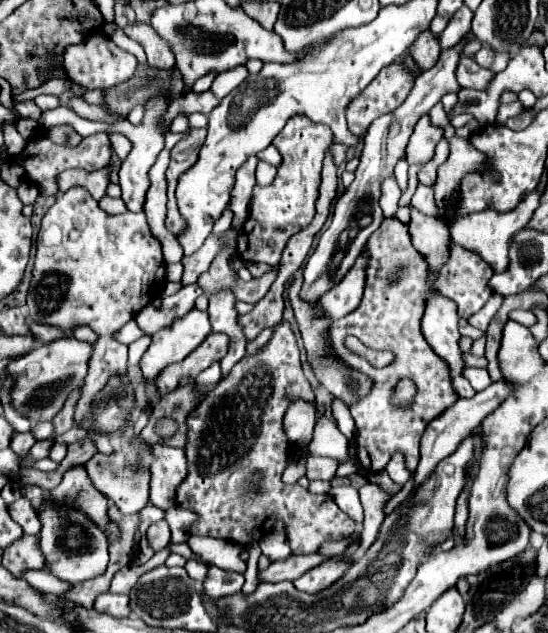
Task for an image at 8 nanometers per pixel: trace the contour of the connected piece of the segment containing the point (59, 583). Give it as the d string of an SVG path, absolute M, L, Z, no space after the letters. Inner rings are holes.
M29 572L27 576L25 576L25 580L33 586L33 588L37 588L37 590L41 590L41 592L45 592L45 594L57 594L57 596L65 596L71 588L73 588L73 584L69 584L69 582L63 582L63 580L57 580L55 576L51 576L49 572Z

